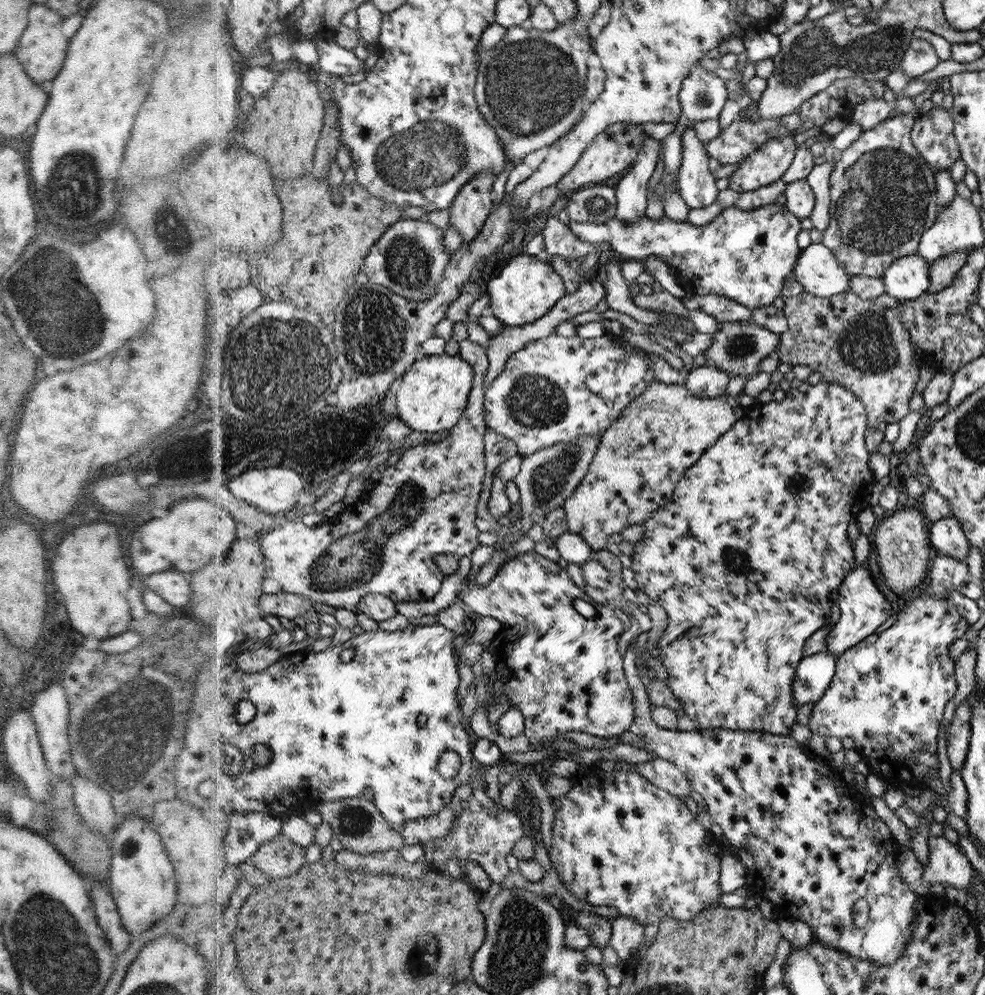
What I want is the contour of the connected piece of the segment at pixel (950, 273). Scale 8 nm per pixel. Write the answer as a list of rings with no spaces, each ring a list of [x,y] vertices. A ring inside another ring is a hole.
[[[969,249],[954,251],[929,266],[930,289],[928,294],[937,294],[953,282],[957,273],[966,265],[969,251]]]

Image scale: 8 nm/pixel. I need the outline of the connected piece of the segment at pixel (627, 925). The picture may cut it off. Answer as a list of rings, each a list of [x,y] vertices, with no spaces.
[[[618,915],[612,919],[610,946],[616,950],[622,962],[627,963],[629,959],[641,946],[644,938],[645,926],[636,922],[632,916]]]

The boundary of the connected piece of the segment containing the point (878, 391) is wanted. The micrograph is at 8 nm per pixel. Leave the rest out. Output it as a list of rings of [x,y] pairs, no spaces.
[[[846,291],[830,297],[802,292],[785,299],[785,303],[787,330],[781,334],[777,350],[780,362],[807,366],[820,372],[821,380],[850,389],[870,413],[868,451],[878,452],[879,444],[886,440],[887,427],[908,414],[908,402],[918,382],[911,336],[900,317],[901,302],[887,293],[878,299],[864,300]]]

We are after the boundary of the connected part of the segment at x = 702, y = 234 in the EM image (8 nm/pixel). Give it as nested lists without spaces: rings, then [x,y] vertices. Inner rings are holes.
[[[774,202],[751,211],[744,211],[735,206],[723,209],[710,224],[704,226],[690,224],[686,221],[673,221],[664,216],[652,219],[646,215],[634,223],[622,223],[614,216],[602,223],[581,223],[570,221],[569,227],[580,239],[589,243],[609,242],[612,250],[628,260],[642,261],[655,255],[664,260],[680,282],[680,286],[688,293],[688,297],[716,294],[726,296],[750,310],[772,304],[793,270],[800,254],[800,246],[796,242],[800,232],[800,220],[785,205]]]

